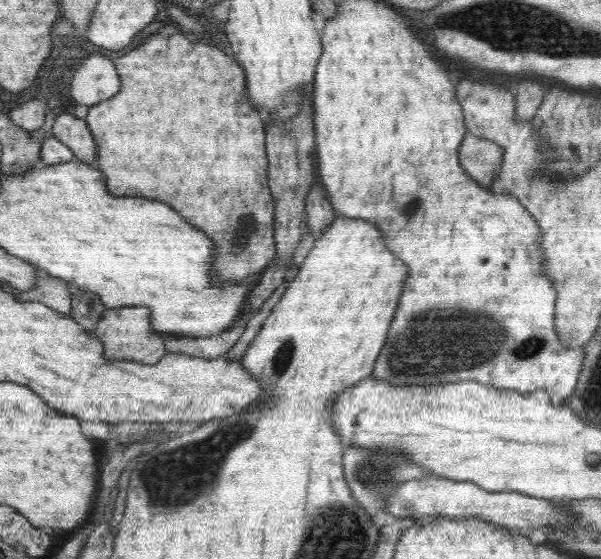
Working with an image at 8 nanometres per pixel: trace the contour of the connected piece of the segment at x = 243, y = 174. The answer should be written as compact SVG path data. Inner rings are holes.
M173 25L161 27L139 47L114 60L121 81L120 91L111 99L89 106L86 122L97 143L97 162L93 165L109 177L105 187L109 187L113 195L141 195L177 207L177 211L181 211L181 215L185 215L189 223L205 227L209 235L217 235L217 239L225 243L225 259L221 259L221 271L225 271L225 275L241 275L241 279L245 279L246 275L265 270L276 258L277 245L273 236L275 204L267 179L267 121L249 103L246 72L233 59L234 57L225 55L217 47L197 41L195 34L185 35L179 27ZM159 125L161 135L165 127L165 139L161 139L161 143L147 145L147 129L151 129L153 133L153 129L157 131ZM185 141L189 141L189 147L183 145ZM229 205L235 205L237 209L231 209L231 217L223 215L229 213Z

